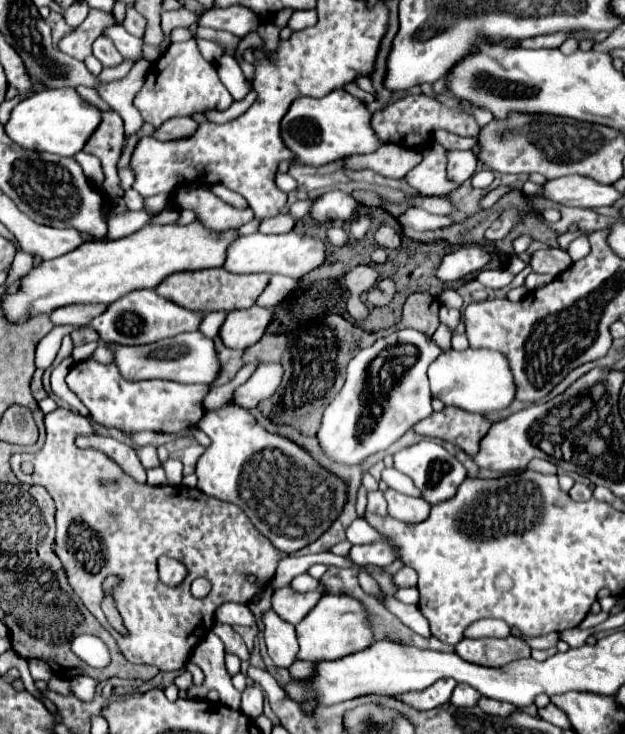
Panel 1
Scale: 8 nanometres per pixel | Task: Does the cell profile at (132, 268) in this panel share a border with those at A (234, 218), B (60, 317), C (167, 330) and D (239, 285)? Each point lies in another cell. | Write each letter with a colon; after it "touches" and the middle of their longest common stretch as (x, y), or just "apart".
A: touches (212, 229)
B: touches (79, 303)
C: touches (131, 292)
D: touches (187, 271)

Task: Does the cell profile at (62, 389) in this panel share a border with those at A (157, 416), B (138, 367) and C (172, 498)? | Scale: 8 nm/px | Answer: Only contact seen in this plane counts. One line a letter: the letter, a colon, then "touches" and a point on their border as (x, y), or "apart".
A: touches (74, 392)
B: apart
C: touches (75, 411)

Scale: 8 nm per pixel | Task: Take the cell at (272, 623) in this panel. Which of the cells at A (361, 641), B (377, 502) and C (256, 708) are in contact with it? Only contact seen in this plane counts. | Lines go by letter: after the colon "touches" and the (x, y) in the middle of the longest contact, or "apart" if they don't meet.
A: touches (297, 642)
B: apart
C: apart

